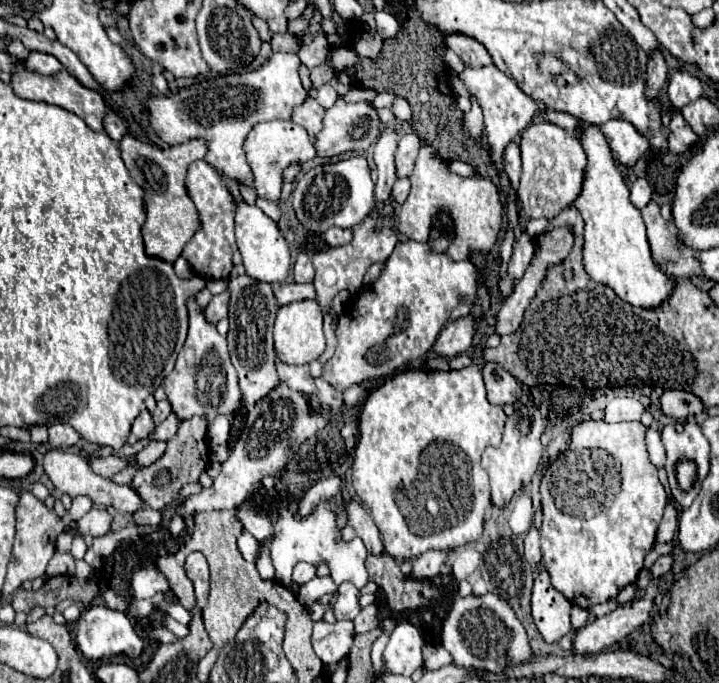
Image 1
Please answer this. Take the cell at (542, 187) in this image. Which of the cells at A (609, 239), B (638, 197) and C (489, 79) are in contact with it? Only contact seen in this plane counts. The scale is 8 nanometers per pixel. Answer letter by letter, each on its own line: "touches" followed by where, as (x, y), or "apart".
A: touches (585, 169)
B: apart
C: touches (523, 130)

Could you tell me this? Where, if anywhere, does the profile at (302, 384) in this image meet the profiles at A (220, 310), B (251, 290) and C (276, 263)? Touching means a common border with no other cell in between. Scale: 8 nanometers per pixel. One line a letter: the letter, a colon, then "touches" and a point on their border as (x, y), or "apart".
A: apart
B: touches (277, 370)
C: apart

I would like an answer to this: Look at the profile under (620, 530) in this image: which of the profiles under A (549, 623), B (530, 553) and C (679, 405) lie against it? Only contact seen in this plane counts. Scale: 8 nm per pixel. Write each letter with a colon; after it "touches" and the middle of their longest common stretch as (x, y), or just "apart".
A: touches (554, 587)
B: touches (540, 547)
C: apart

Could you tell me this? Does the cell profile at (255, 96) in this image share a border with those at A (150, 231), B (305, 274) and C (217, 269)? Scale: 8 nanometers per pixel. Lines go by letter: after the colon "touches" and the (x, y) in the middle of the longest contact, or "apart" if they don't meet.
A: touches (194, 139)
B: apart
C: touches (216, 169)

